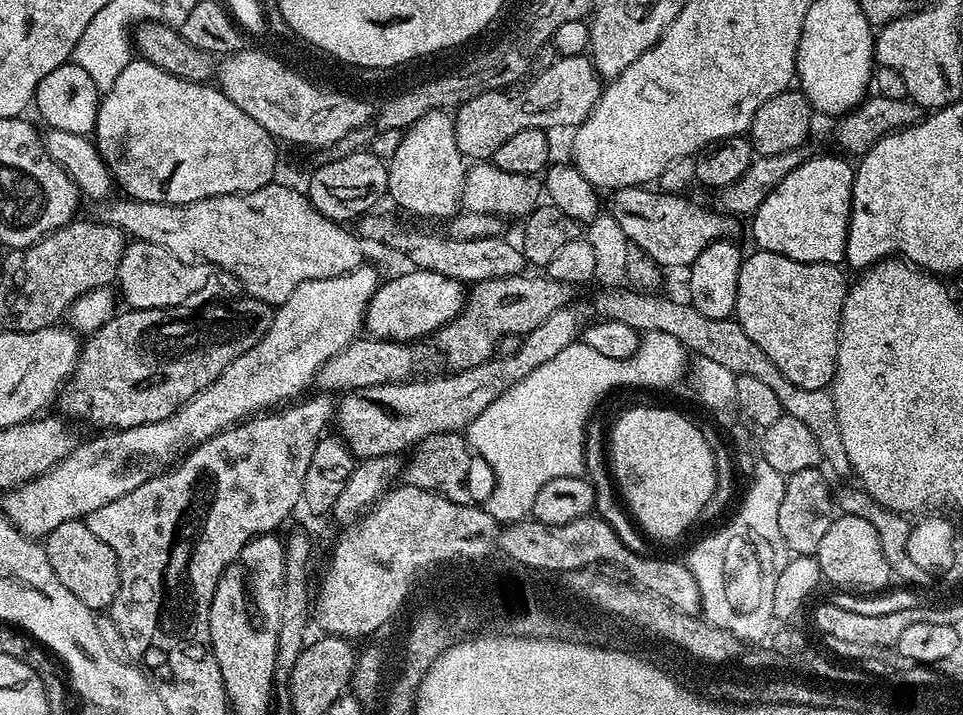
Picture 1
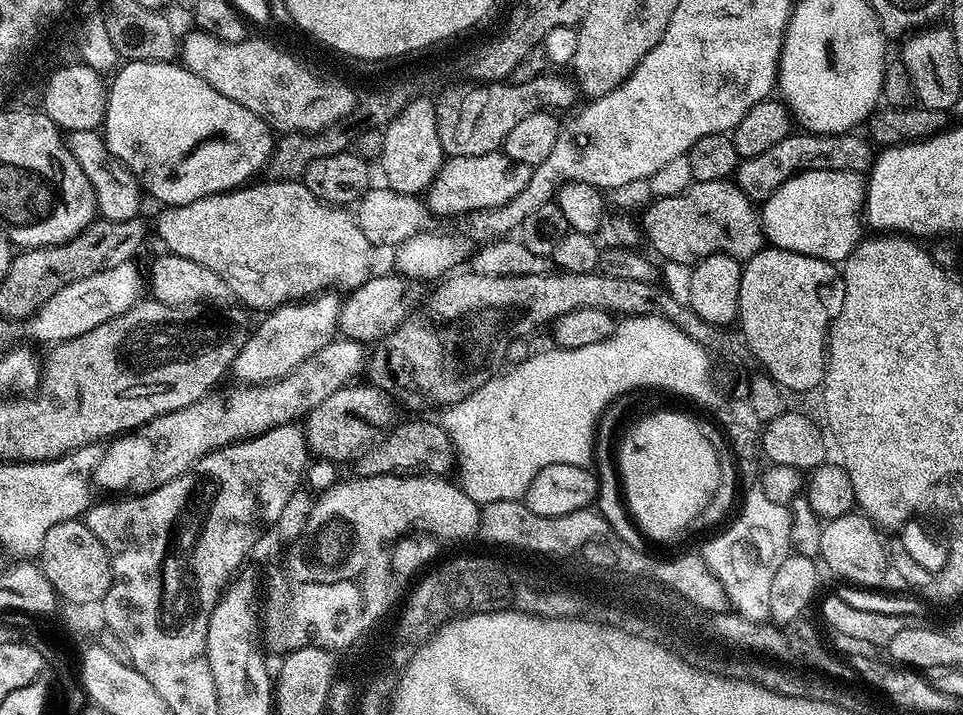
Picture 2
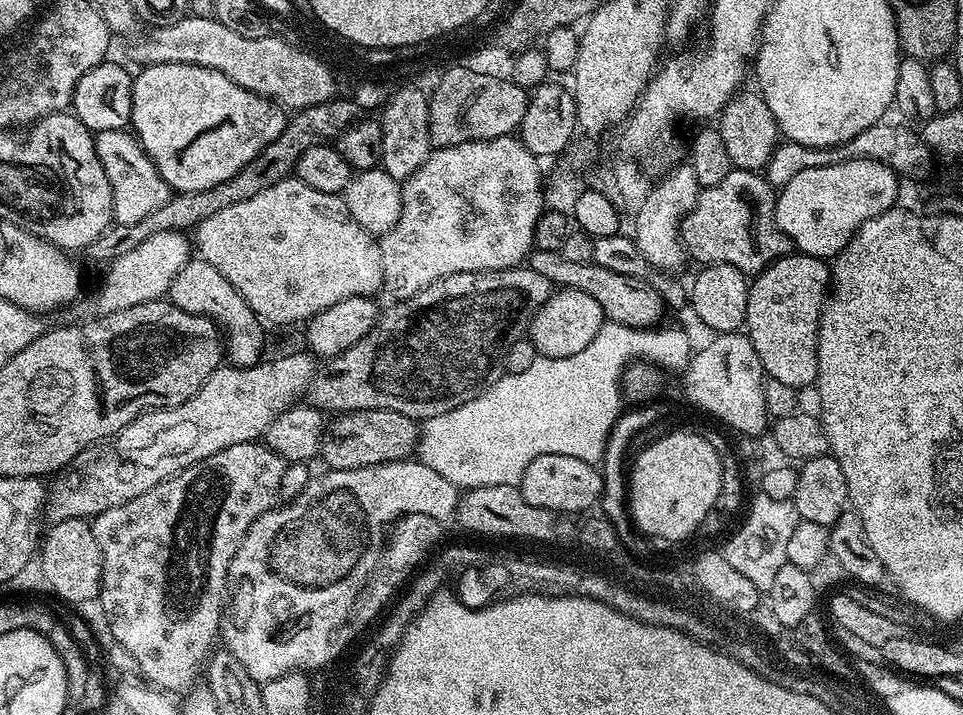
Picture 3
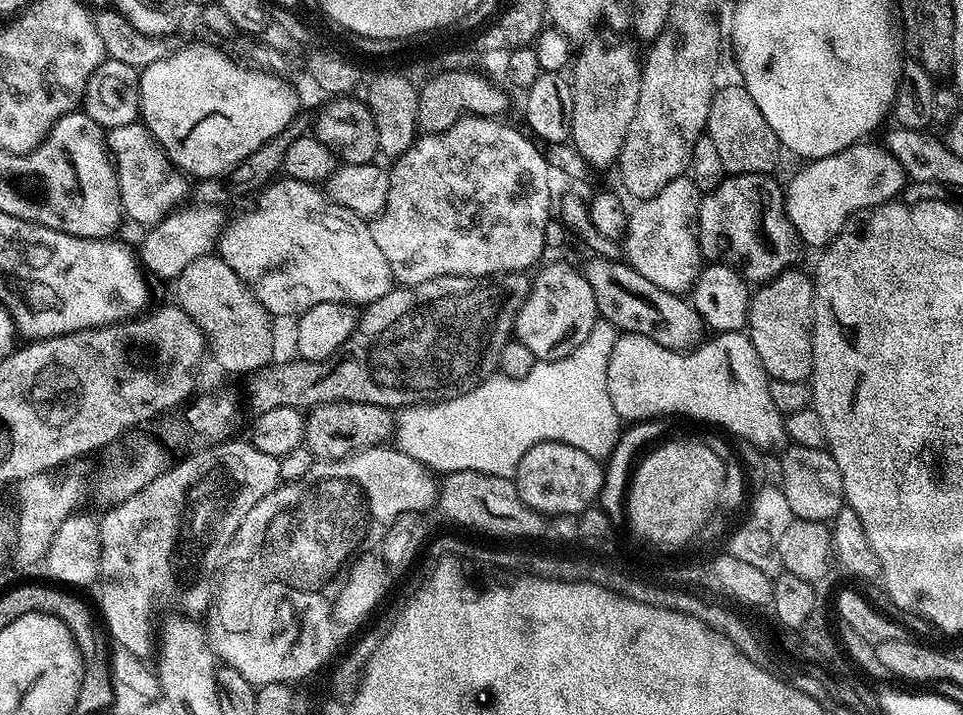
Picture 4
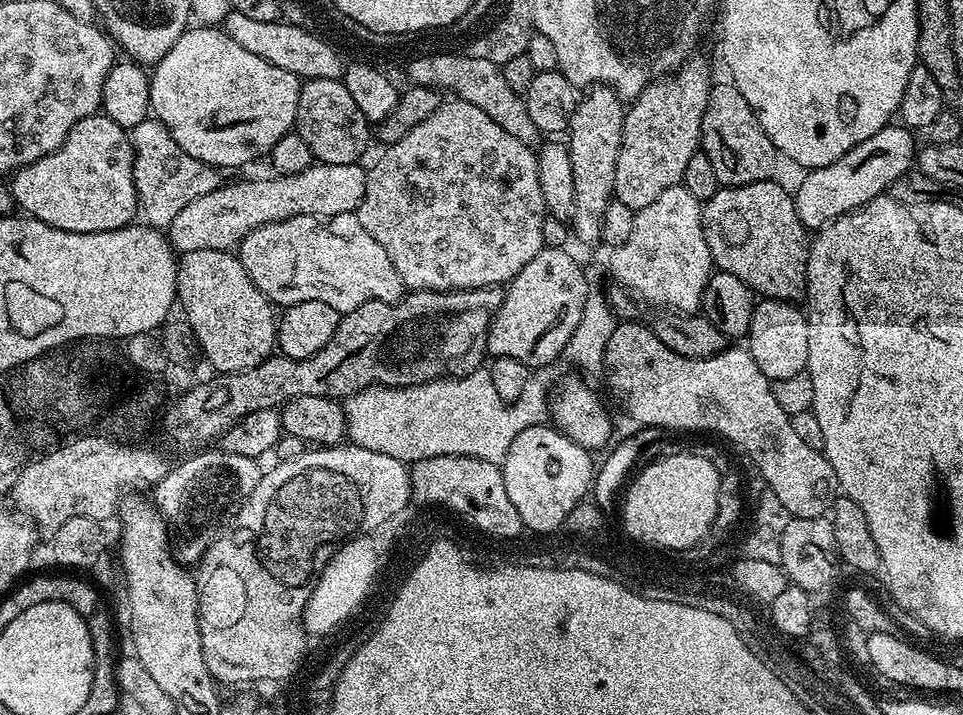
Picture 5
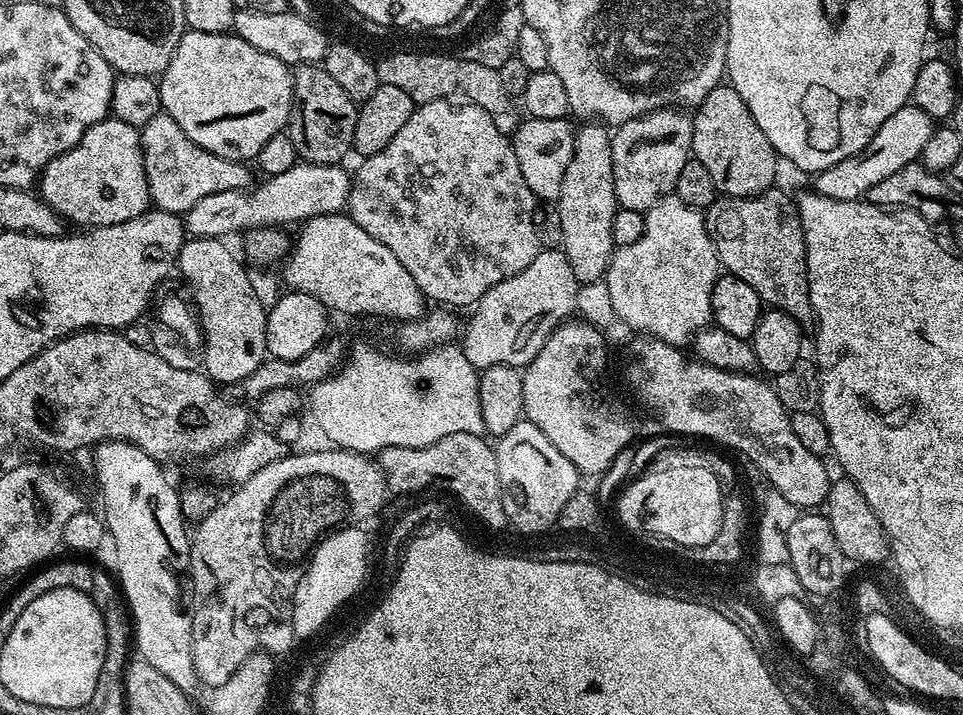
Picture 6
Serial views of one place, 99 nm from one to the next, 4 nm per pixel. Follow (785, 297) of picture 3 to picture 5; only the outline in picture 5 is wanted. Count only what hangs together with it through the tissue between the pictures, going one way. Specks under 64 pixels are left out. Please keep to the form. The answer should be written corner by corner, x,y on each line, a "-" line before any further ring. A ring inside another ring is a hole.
761,299
750,318
746,337
748,353
758,362
758,370
766,374
770,381
790,378
805,371
810,354
810,330
808,318
803,307
790,300

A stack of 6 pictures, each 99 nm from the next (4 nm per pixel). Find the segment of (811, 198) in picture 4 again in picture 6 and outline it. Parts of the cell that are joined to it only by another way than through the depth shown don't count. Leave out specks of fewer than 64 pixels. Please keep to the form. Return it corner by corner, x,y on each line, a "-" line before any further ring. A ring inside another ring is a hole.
914,106
894,110
894,114
890,114
890,118
882,122
882,126
878,126
878,134
874,134
874,138
870,138
870,142
866,142
866,146
862,146
858,154
815,173
815,191
835,200
859,200
867,197
870,186
878,186
878,182
890,178
890,174
902,170
902,166
919,161
933,131
932,117
927,116
922,110

